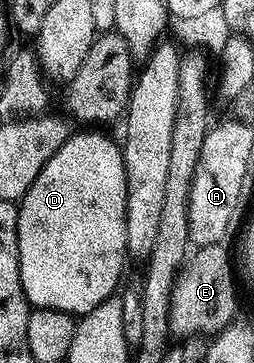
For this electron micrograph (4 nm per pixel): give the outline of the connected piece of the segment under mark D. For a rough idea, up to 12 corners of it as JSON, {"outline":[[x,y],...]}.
{"outline":[[70,135],[17,208],[21,289],[85,316],[127,257],[121,144]]}

